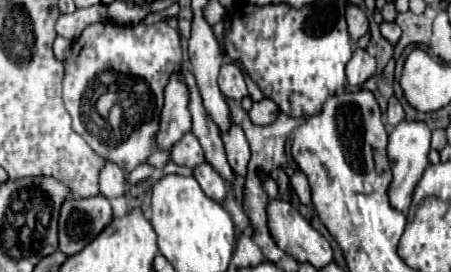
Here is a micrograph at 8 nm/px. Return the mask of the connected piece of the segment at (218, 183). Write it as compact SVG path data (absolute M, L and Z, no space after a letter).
M208 163L198 165L194 169L194 177L202 185L202 189L206 189L208 197L214 197L214 201L218 201L218 203L224 201L224 197L226 197L226 183Z

